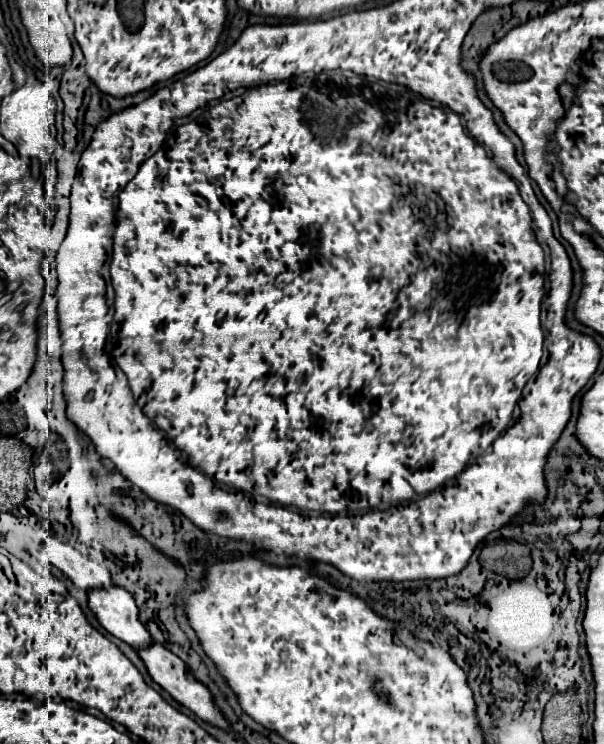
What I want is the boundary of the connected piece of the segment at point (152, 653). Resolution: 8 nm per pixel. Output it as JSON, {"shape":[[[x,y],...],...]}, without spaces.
{"shape":[[[152,642],[152,644],[146,646],[146,648],[140,648],[140,650],[138,650],[138,656],[140,656],[142,662],[146,664],[150,678],[152,678],[156,684],[160,684],[174,700],[178,700],[182,706],[190,708],[190,710],[192,710],[196,716],[200,716],[204,722],[210,722],[210,724],[220,726],[220,728],[228,728],[226,718],[224,718],[224,716],[220,714],[220,710],[216,708],[210,690],[208,690],[204,684],[200,684],[200,682],[190,674],[190,670],[186,668],[186,664],[184,664],[178,656],[174,656],[170,650],[166,650],[166,648],[164,648],[162,644],[158,644],[158,642]]]}

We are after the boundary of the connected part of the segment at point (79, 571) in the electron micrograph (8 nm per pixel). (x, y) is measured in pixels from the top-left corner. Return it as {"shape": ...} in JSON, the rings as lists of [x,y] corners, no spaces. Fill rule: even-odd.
{"shape":[[[62,542],[46,546],[40,552],[38,560],[50,566],[56,566],[60,572],[64,572],[74,582],[76,588],[82,588],[82,590],[92,590],[98,586],[112,584],[110,572],[104,566],[100,566],[98,562],[92,562],[90,558],[86,558],[84,554],[80,554],[78,550]]]}

